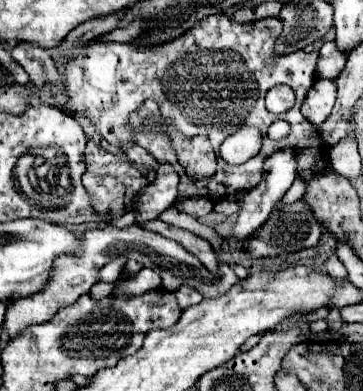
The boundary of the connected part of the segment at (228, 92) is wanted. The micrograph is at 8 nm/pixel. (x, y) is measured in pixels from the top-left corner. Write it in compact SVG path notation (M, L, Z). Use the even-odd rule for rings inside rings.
M209 16L201 22L197 22L187 34L175 38L173 42L169 44L163 44L163 46L157 46L157 48L151 48L151 50L137 50L135 46L131 44L113 44L113 42L93 42L89 46L85 46L85 58L73 58L67 62L65 66L65 74L63 74L63 84L65 84L65 92L67 92L67 98L69 98L69 104L67 108L71 108L75 112L75 116L85 116L89 118L97 130L101 130L101 136L113 144L113 146L119 146L119 148L127 148L131 144L139 144L143 146L149 154L155 156L157 162L167 162L171 166L175 166L175 172L179 174L181 182L179 182L179 196L185 196L185 198L195 198L195 196L201 196L201 198L209 198L209 200L221 200L221 198L227 198L229 194L237 194L237 192L243 192L243 190L251 190L253 186L257 186L261 182L261 176L263 176L263 162L267 156L271 156L275 150L287 146L287 144L293 144L301 150L299 158L297 158L297 164L299 164L299 176L305 176L305 174L321 174L323 168L319 166L325 166L327 164L327 148L321 140L321 136L317 134L315 126L299 112L309 88L315 84L315 64L317 64L317 52L295 52L295 54L287 54L283 58L277 60L275 66L271 66L271 54L273 54L273 44L275 44L275 38L281 34L281 20L279 18L265 18L265 20L255 20L255 22L249 22L249 24L237 24L233 22L231 18L227 16ZM277 84L287 84L293 88L295 92L295 104L293 108L287 112L287 114L271 114L267 112L265 108L265 94L277 86ZM143 100L155 100L159 104L159 110L161 114L171 120L181 134L207 134L207 138L213 142L213 148L215 152L219 152L219 146L221 142L237 132L241 126L255 126L263 132L263 148L261 152L247 160L245 164L241 166L229 166L223 158L217 156L217 172L211 176L211 178L205 178L203 182L197 182L197 180L191 180L181 164L177 162L177 156L175 156L175 150L171 146L171 140L159 132L137 132L133 128L127 128L125 122L129 118L131 112L135 112ZM275 120L287 120L291 124L291 132L279 140L279 142L273 142L267 138L267 128L275 122Z

